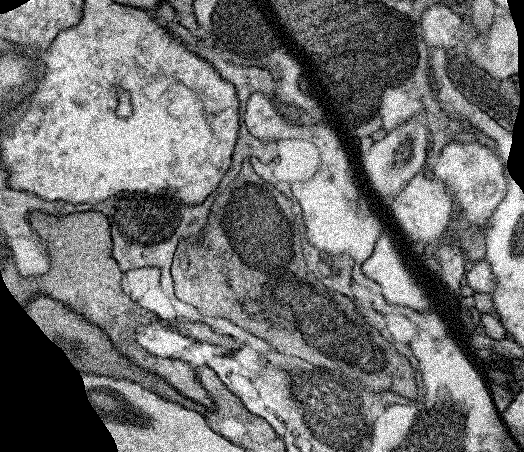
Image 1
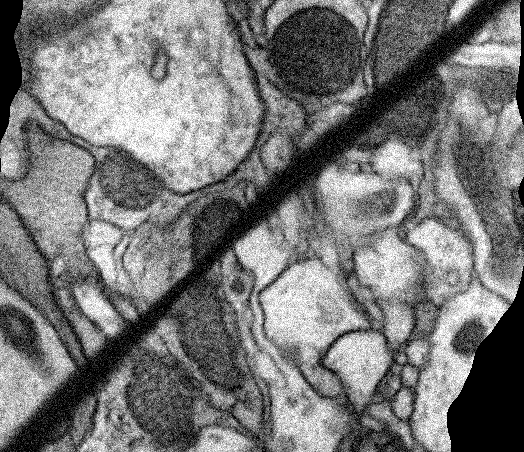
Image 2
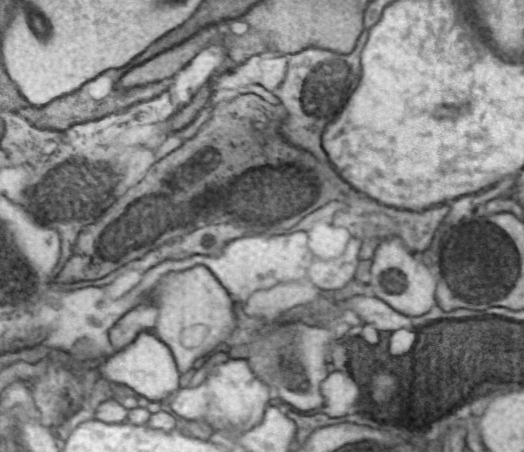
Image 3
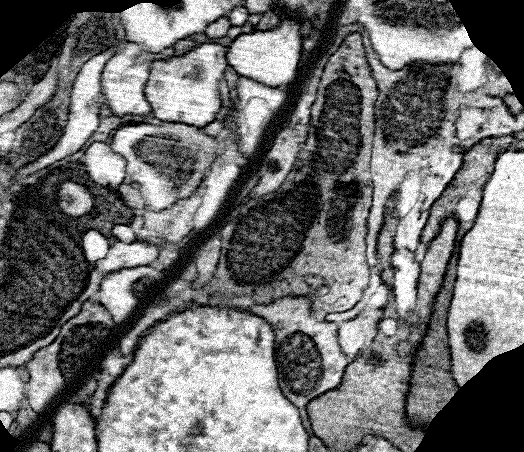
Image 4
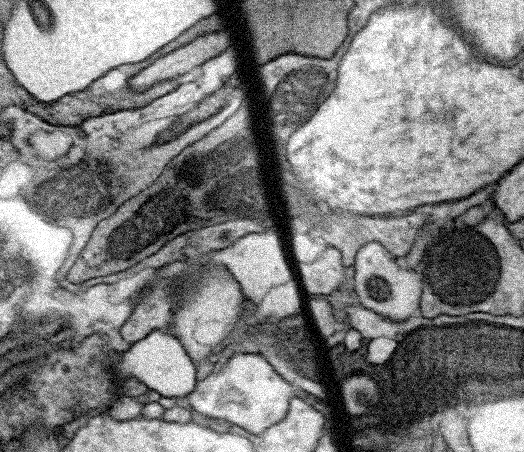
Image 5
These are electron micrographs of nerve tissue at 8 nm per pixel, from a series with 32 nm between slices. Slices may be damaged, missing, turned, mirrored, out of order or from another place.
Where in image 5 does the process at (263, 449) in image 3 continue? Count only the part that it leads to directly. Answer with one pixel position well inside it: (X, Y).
(293, 439)

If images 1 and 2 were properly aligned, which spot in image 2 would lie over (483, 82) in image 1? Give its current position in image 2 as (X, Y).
(487, 183)

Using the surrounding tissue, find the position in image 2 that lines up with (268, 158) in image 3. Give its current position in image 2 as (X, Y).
(186, 244)

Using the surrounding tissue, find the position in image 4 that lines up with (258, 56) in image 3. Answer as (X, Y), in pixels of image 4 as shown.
(371, 340)

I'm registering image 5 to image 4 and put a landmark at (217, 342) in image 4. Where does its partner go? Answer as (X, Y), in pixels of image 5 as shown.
(338, 168)

